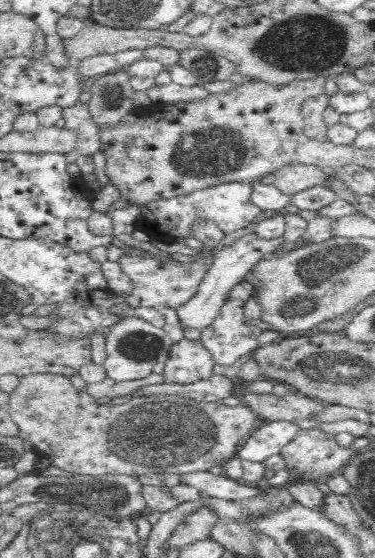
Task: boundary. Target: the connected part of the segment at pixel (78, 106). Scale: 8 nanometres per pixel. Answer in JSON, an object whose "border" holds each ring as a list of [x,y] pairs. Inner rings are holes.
{"border":[[[78,101],[70,107],[63,107],[65,128],[77,135],[77,153],[94,155],[100,150],[99,125],[91,118],[88,106]]]}

